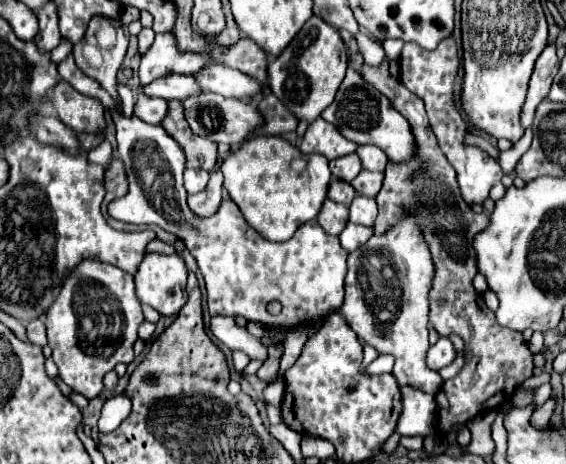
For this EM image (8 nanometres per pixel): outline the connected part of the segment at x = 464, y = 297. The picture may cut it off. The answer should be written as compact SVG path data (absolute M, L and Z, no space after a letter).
M388 59L380 65L372 67L362 63L360 75L368 79L380 93L384 93L396 111L400 111L412 127L416 135L416 159L410 163L388 163L384 171L384 185L382 193L382 209L380 209L380 193L376 197L378 203L378 219L374 223L374 231L386 231L396 223L402 213L402 207L410 207L416 211L418 223L422 223L426 239L430 243L430 251L436 263L436 279L430 295L430 323L440 335L456 333L464 341L464 359L466 365L458 371L456 377L448 379L436 395L438 403L438 429L440 433L450 431L456 423L466 423L468 419L476 417L480 411L496 409L504 401L514 395L514 389L532 375L534 369L534 355L530 353L528 345L524 343L522 333L500 327L496 323L494 313L486 307L480 295L472 287L472 279L476 271L476 255L472 251L472 235L482 231L488 225L488 213L474 213L462 199L456 187L456 171L446 161L444 153L438 147L438 141L430 129L426 109L420 97L408 91L400 79L392 77L388 71Z

